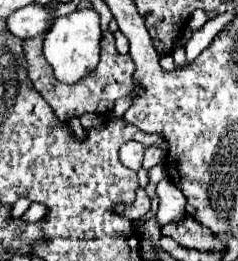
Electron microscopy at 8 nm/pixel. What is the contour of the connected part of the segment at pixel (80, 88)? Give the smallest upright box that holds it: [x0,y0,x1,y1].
[23,34,133,122]

